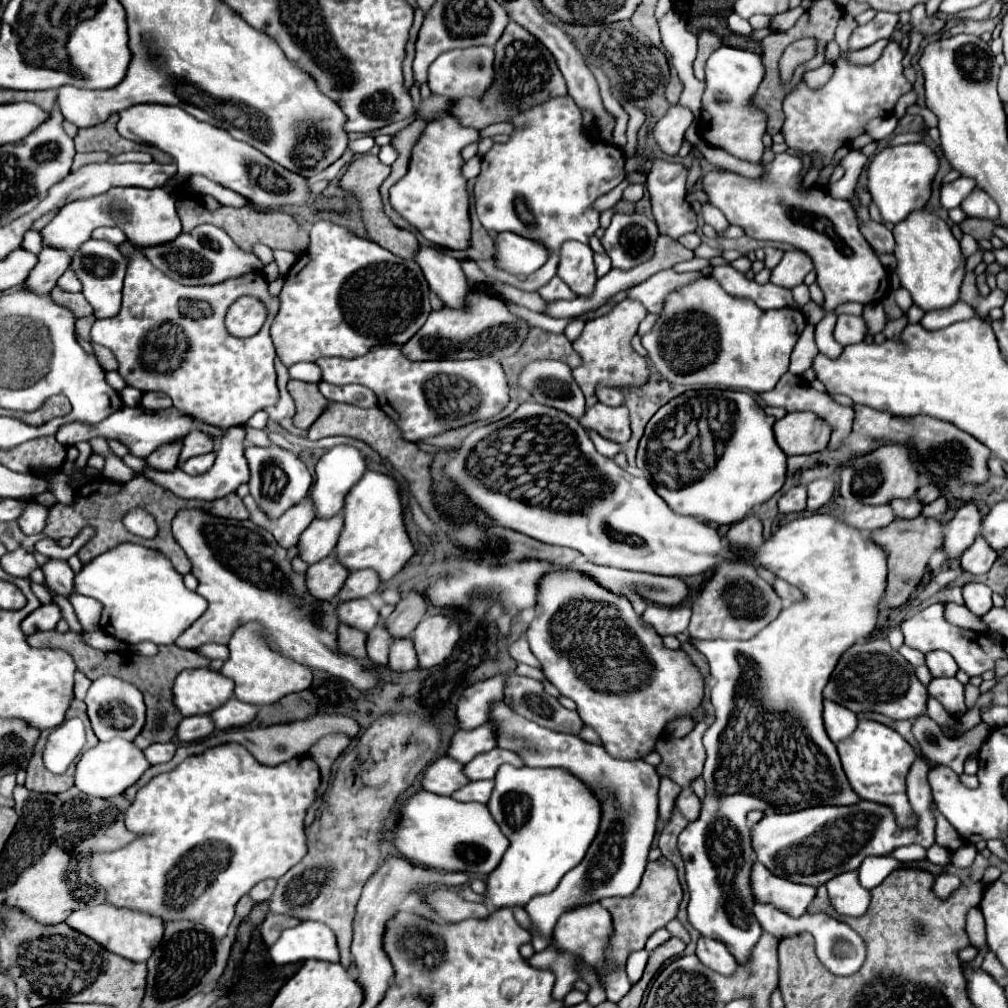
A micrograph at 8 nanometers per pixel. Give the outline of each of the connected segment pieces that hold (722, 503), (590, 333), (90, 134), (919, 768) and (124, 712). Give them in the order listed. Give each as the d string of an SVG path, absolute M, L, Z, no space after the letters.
M728 390L718 392L716 400L718 406L726 406L728 414L734 418L732 436L724 444L724 452L716 464L696 480L684 478L684 482L680 482L674 478L674 482L658 482L650 472L650 482L676 514L706 518L708 522L716 524L734 524L754 506L764 504L782 488L786 478L786 454L774 440L772 426L776 420L766 416L750 394Z
M624 300L616 304L616 308L606 314L606 318L590 320L582 332L582 336L574 342L574 350L580 354L582 364L572 370L574 380L582 388L586 396L586 406L591 407L598 402L596 400L596 386L608 386L608 388L630 388L630 386L644 386L648 382L648 362L640 354L634 352L630 346L632 336L638 330L638 324L646 318L648 310L638 300Z
M110 114L106 122L96 124L94 128L80 128L78 134L74 136L76 152L108 152L110 156L118 156L122 152L140 150L140 152L148 152L154 160L162 160L164 164L172 162L168 154L162 154L152 146L136 146L134 142L122 138L116 132L116 122L118 122L118 114Z
M918 758L908 774L908 798L918 814L918 824L910 830L902 830L888 806L862 800L854 806L816 806L790 814L768 812L752 828L752 848L756 860L762 862L774 876L786 878L798 884L826 884L838 874L858 870L862 860L870 856L888 856L900 846L920 844L930 848L934 844L934 816L930 814L932 794L926 780L930 766Z
M102 676L102 678L92 682L84 702L88 706L86 712L88 712L88 718L90 718L92 730L94 730L96 738L100 742L108 742L116 736L124 738L124 740L134 740L140 734L140 730L144 728L142 694L130 682L122 682L120 678L114 678L114 676Z

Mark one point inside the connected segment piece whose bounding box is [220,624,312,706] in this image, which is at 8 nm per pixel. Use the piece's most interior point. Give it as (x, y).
(261, 676)

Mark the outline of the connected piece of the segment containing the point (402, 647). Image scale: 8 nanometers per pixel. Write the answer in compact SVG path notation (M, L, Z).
M408 638L400 640L400 642L392 642L392 646L390 646L390 662L388 662L390 670L408 672L408 670L414 670L416 664L418 664L418 658L416 658L414 648L408 642Z

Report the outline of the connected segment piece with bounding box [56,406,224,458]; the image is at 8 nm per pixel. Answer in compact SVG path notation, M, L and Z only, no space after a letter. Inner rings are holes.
M122 406L110 418L106 418L106 422L102 422L102 426L78 426L78 424L74 424L74 426L62 426L62 430L58 430L58 434L56 434L56 440L62 446L72 446L72 444L76 444L80 440L90 440L94 436L114 438L114 440L120 440L124 446L128 446L128 452L132 456L148 458L160 446L184 440L192 430L200 430L204 434L210 434L214 440L220 440L224 436L222 428L210 426L210 424L206 424L206 422L202 422L202 420L186 414L186 412L180 412L174 406L172 408L164 408L164 410L146 410L142 406L136 406L136 408Z

